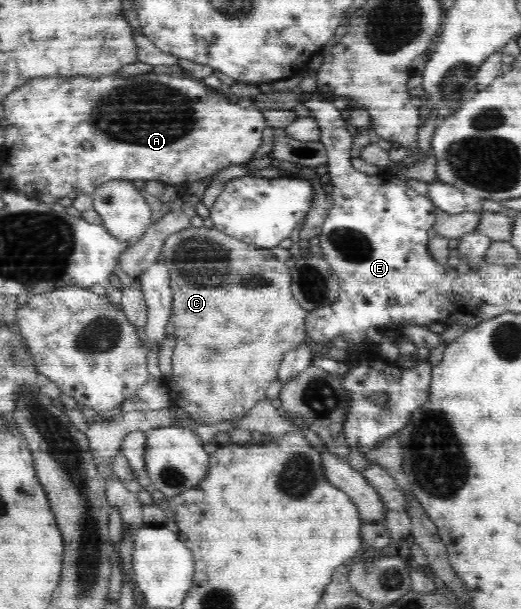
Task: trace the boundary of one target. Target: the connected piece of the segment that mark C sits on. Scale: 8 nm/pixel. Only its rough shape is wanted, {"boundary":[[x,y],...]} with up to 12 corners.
{"boundary":[[167,236],[173,406],[237,422],[309,313],[271,248]]}

